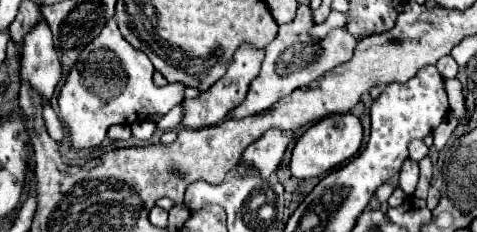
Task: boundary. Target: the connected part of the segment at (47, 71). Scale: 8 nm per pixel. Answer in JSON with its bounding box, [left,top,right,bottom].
[19,18,65,142]

